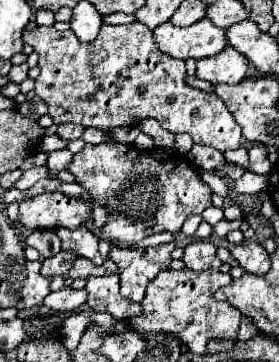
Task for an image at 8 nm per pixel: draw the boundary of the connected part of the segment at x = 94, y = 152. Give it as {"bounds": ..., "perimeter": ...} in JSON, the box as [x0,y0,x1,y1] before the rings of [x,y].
{"bounds":[66,145,212,247],"perimeter":[[[84,145],[66,167],[90,197],[106,207],[104,241],[120,241],[126,247],[140,243],[154,233],[178,233],[190,215],[200,215],[212,205],[212,189],[202,181],[202,169],[180,153],[160,159],[154,151],[140,151],[132,145]]]}

